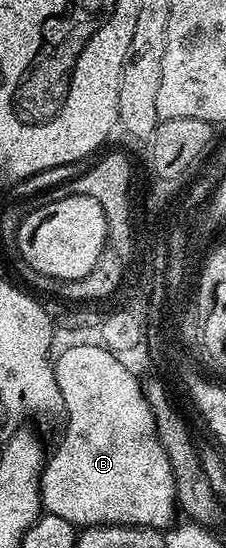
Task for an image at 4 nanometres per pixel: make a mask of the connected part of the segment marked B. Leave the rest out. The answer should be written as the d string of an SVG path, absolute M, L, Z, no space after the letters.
M74 343L66 347L62 352L57 352L53 360L54 376L58 392L62 395L61 406L66 407L66 432L58 443L58 448L49 452L45 467L42 468L42 480L40 481L40 493L42 494L42 505L47 515L64 517L64 521L74 524L75 528L85 529L87 527L157 527L166 529L175 522L176 500L174 497L174 478L172 477L172 465L168 461L168 453L164 453L164 445L160 445L160 437L156 433L154 415L146 400L146 392L143 384L138 384L138 379L121 363L119 356L106 347L94 343Z

